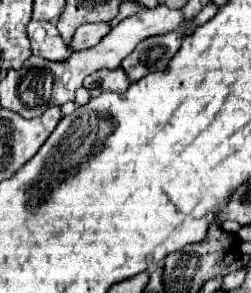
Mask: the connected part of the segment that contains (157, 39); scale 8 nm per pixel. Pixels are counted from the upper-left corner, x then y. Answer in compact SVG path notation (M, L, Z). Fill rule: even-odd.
M189 27L185 33L181 29L175 29L173 33L147 37L141 41L121 63L125 73L131 81L139 81L141 77L165 69L165 65L171 61L171 57L179 51L183 37L191 35L193 27Z

